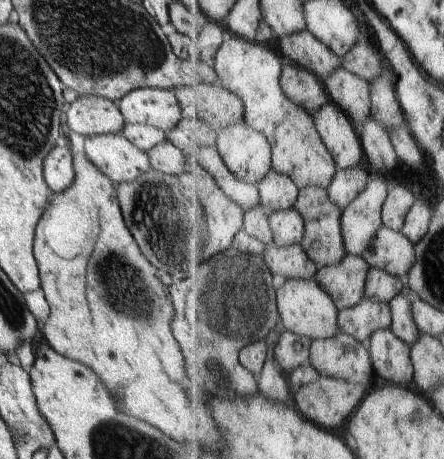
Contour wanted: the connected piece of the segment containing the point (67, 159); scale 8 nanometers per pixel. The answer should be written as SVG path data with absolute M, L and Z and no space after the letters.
M56 146L43 164L43 177L53 193L65 192L75 182L72 152L67 146Z

